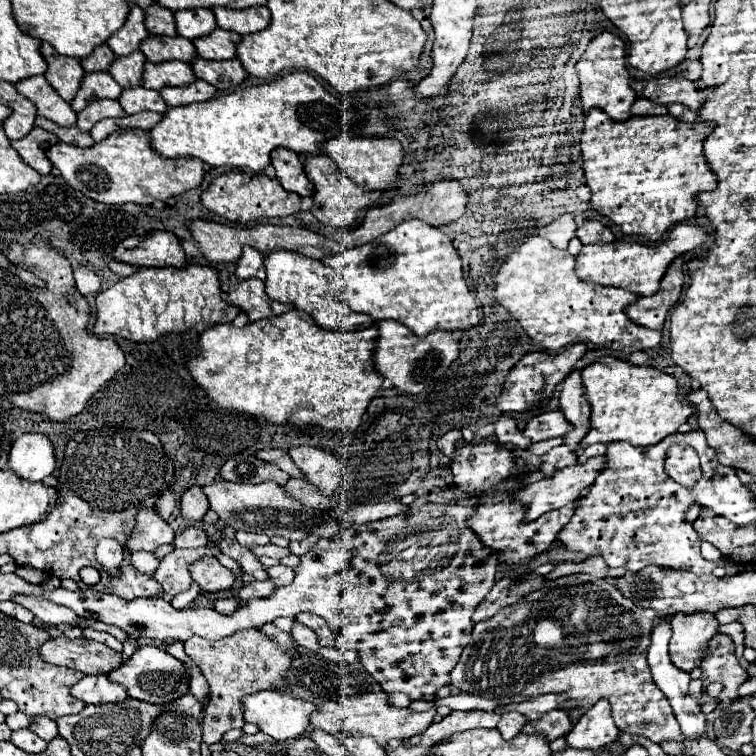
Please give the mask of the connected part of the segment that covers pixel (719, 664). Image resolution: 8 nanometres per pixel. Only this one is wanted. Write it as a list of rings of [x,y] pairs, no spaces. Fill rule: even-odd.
[[[719,635],[709,641],[709,653],[703,659],[703,683],[723,683],[723,691],[719,693],[719,703],[717,709],[725,709],[735,697],[737,697],[737,687],[747,679],[747,673],[743,673],[737,657],[733,655],[735,643],[729,635]]]

